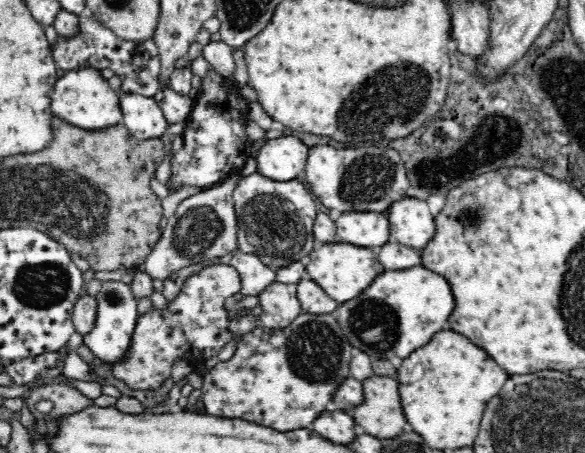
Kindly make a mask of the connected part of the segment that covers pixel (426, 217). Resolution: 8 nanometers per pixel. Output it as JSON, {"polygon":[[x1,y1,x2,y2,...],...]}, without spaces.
{"polygon":[[407,197,387,211,392,240,409,249,422,251,435,239,435,217,426,200]]}

